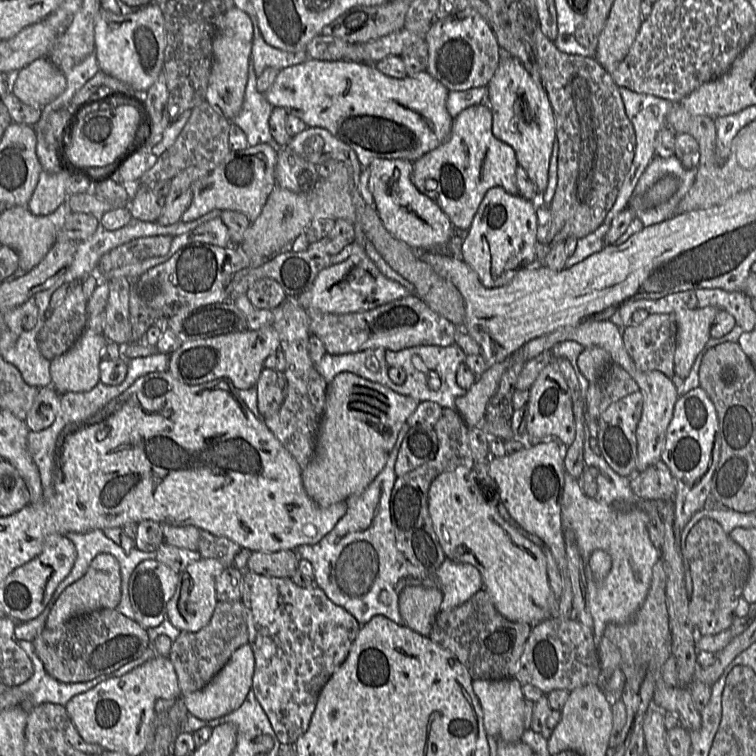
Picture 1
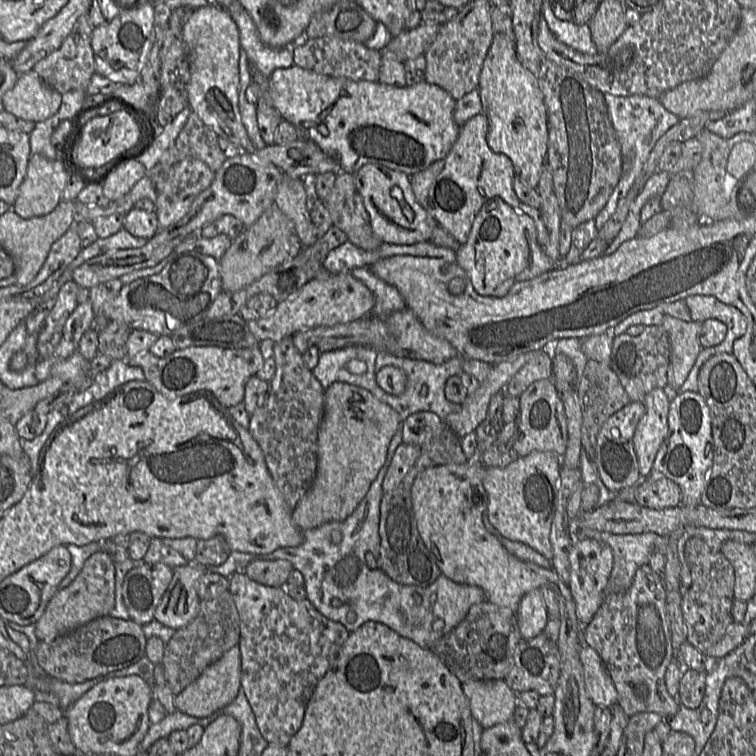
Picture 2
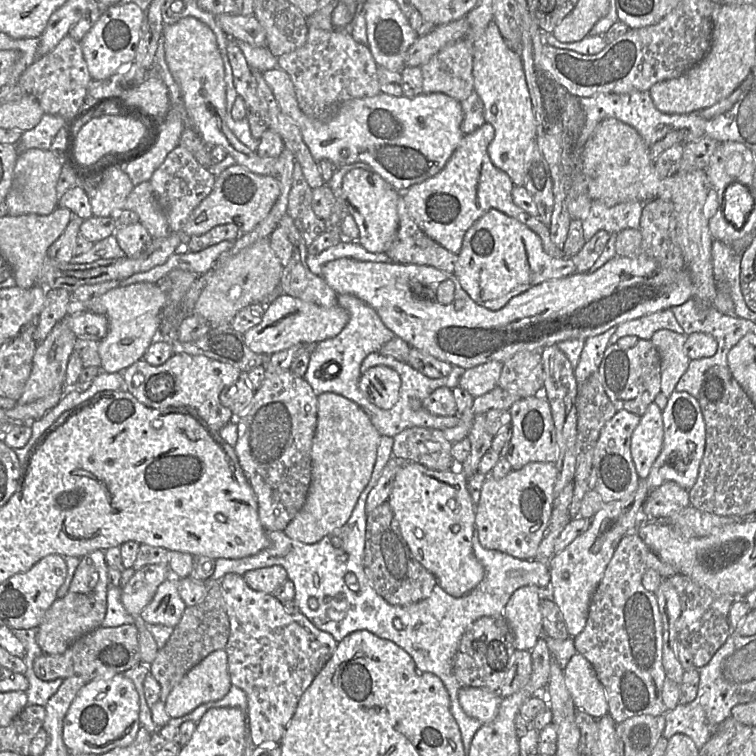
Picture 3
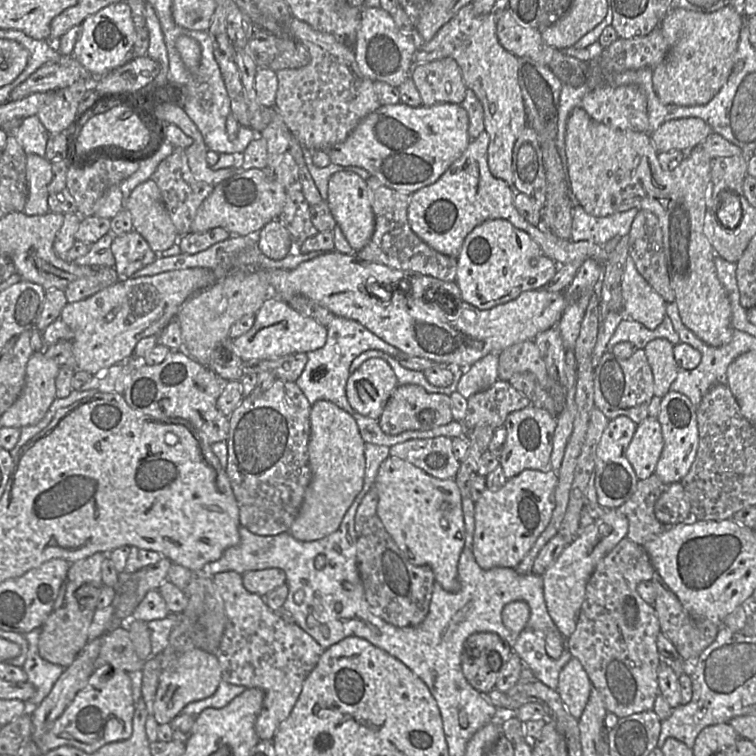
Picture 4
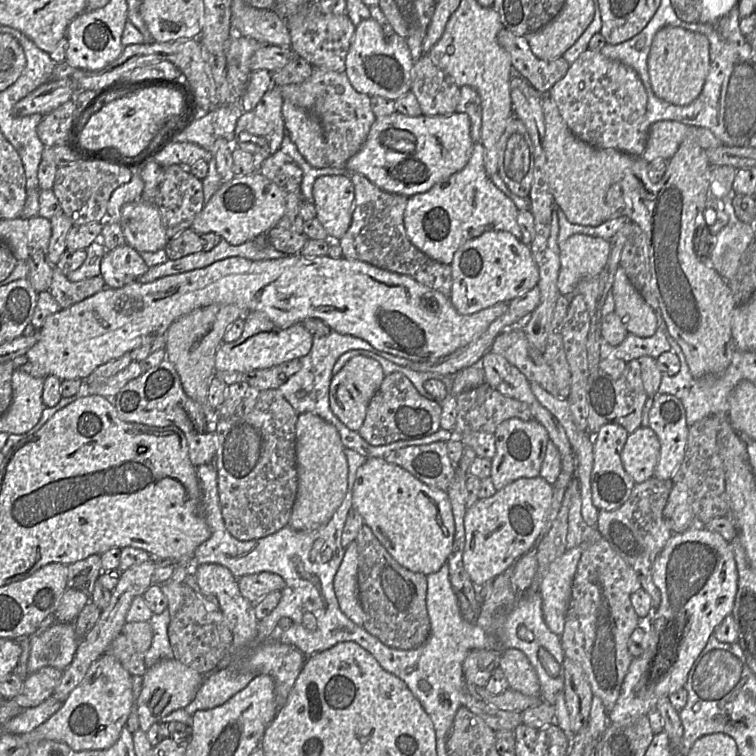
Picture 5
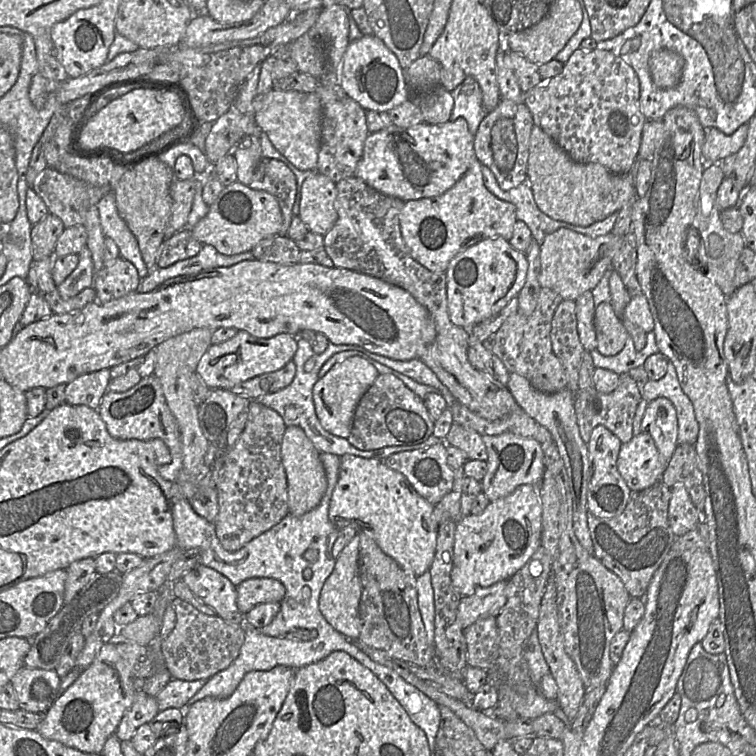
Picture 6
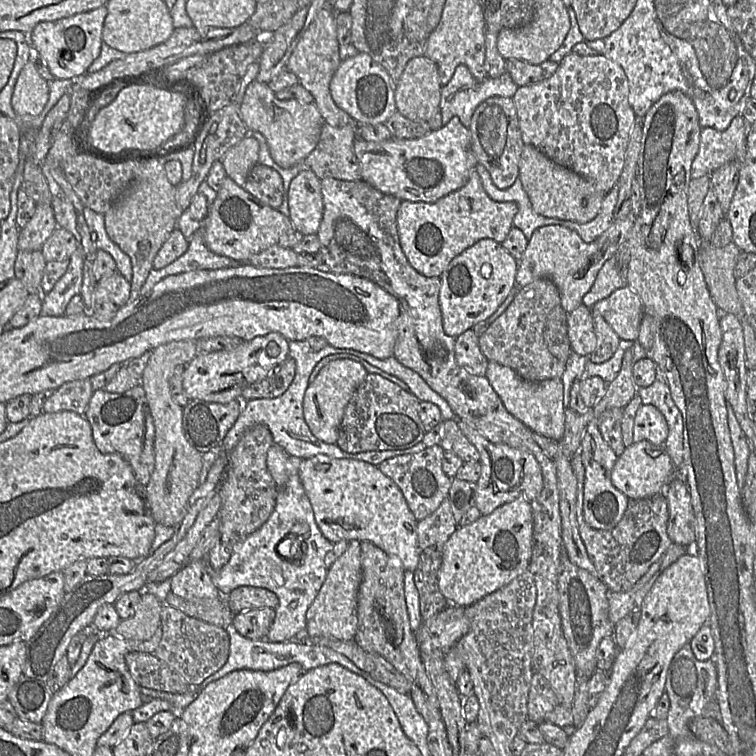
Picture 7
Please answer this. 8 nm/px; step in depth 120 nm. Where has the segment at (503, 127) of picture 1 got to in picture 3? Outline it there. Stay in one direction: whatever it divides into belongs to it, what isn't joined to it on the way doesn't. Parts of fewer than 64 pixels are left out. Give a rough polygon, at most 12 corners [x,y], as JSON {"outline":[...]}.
{"outline":[[494,21],[473,43],[488,155],[523,186],[536,120],[521,57]]}

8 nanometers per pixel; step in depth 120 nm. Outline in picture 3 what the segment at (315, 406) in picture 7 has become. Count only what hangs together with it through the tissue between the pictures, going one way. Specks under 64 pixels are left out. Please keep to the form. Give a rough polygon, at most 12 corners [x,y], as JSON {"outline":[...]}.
{"outline":[[369,368],[362,395],[381,409],[399,399],[401,378],[392,368]]}

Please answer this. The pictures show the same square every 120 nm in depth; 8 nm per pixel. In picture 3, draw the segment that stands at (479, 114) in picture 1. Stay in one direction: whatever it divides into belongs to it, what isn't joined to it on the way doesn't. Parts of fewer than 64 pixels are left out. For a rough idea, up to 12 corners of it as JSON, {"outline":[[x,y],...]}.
{"outline":[[495,130],[464,134],[439,173],[404,192],[427,236],[458,254],[490,209],[564,257],[549,226],[523,212],[488,155]]}

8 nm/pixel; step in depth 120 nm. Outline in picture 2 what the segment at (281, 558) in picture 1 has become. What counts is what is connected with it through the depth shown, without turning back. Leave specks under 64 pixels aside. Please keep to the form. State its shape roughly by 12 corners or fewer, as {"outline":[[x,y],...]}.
{"outline":[[252,560],[245,574],[270,587],[285,587],[288,560]]}

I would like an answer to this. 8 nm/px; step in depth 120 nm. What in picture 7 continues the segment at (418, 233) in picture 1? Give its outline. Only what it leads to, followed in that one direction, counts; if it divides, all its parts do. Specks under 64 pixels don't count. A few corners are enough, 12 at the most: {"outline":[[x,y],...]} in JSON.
{"outline":[[321,179],[291,181],[286,201],[294,229],[317,234],[324,211]]}

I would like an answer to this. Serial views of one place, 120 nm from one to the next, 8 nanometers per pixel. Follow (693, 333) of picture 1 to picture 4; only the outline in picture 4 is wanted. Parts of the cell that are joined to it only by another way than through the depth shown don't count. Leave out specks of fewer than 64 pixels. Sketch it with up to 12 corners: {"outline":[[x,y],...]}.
{"outline":[[664,338],[644,348],[654,396],[664,397],[679,373],[674,345]]}

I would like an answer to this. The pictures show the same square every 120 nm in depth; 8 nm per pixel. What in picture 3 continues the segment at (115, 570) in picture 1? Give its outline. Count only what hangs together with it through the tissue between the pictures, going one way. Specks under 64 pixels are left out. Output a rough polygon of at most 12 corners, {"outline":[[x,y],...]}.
{"outline":[[105,553],[80,558],[67,593],[38,626],[43,653],[60,655],[100,627]]}

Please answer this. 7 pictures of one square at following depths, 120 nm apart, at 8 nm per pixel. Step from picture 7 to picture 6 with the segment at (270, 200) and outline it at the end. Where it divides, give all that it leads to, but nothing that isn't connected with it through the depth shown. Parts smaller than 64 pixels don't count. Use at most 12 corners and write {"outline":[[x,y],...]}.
{"outline":[[263,157],[248,186],[277,199],[287,235],[297,194],[293,171]]}

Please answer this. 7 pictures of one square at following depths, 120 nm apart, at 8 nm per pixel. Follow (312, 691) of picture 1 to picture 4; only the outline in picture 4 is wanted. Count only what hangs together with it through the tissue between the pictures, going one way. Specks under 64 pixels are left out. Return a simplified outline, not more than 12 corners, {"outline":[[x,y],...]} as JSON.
{"outline":[[241,574],[211,579],[226,613],[222,679],[264,691],[272,741],[326,649]]}

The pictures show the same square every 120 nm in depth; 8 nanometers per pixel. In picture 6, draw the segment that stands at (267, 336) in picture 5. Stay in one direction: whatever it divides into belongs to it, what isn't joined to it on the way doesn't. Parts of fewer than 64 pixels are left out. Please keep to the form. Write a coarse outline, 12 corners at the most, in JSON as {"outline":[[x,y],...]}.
{"outline":[[239,331],[211,345],[196,371],[231,390],[293,360],[297,337]]}

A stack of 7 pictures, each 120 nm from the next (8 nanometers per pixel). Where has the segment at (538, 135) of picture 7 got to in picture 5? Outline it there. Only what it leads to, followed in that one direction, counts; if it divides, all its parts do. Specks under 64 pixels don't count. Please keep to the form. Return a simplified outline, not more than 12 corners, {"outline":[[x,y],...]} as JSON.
{"outline":[[587,49],[544,96],[581,141],[635,157],[651,125],[631,67]]}

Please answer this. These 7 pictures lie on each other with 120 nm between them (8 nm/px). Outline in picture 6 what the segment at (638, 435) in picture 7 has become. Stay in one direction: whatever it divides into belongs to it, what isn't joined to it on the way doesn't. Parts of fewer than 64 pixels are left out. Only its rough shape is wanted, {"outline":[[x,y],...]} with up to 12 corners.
{"outline":[[664,397],[650,401],[640,428],[667,463],[678,446],[677,414]]}

